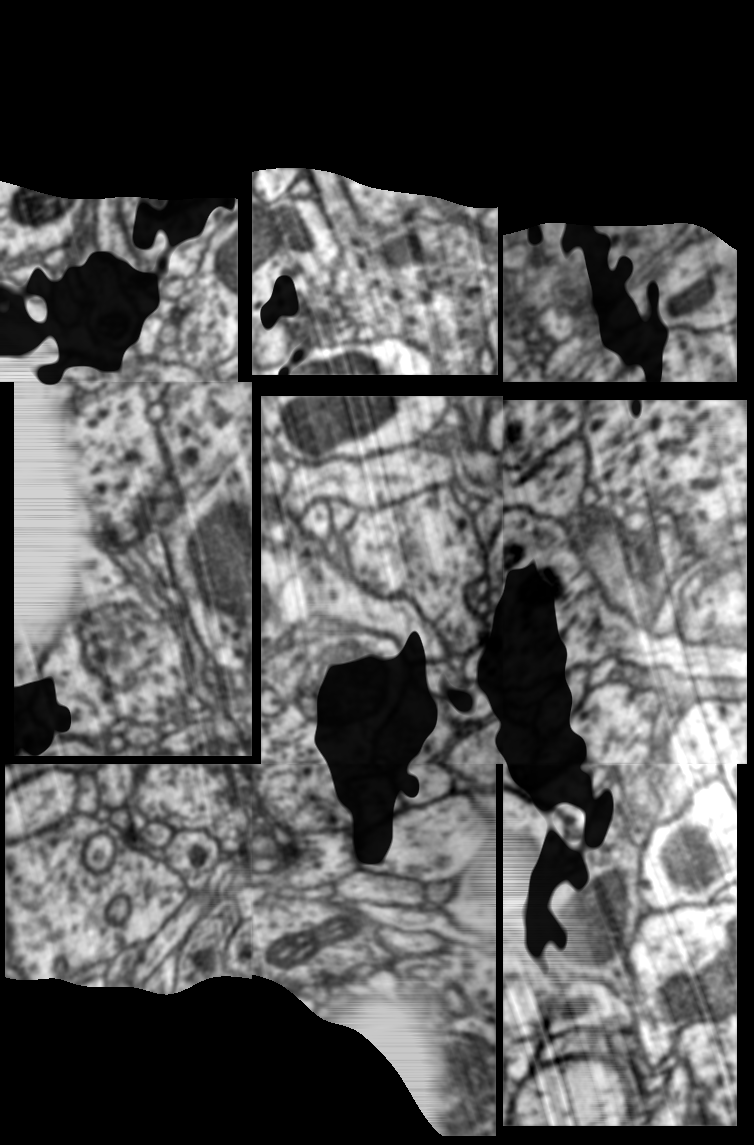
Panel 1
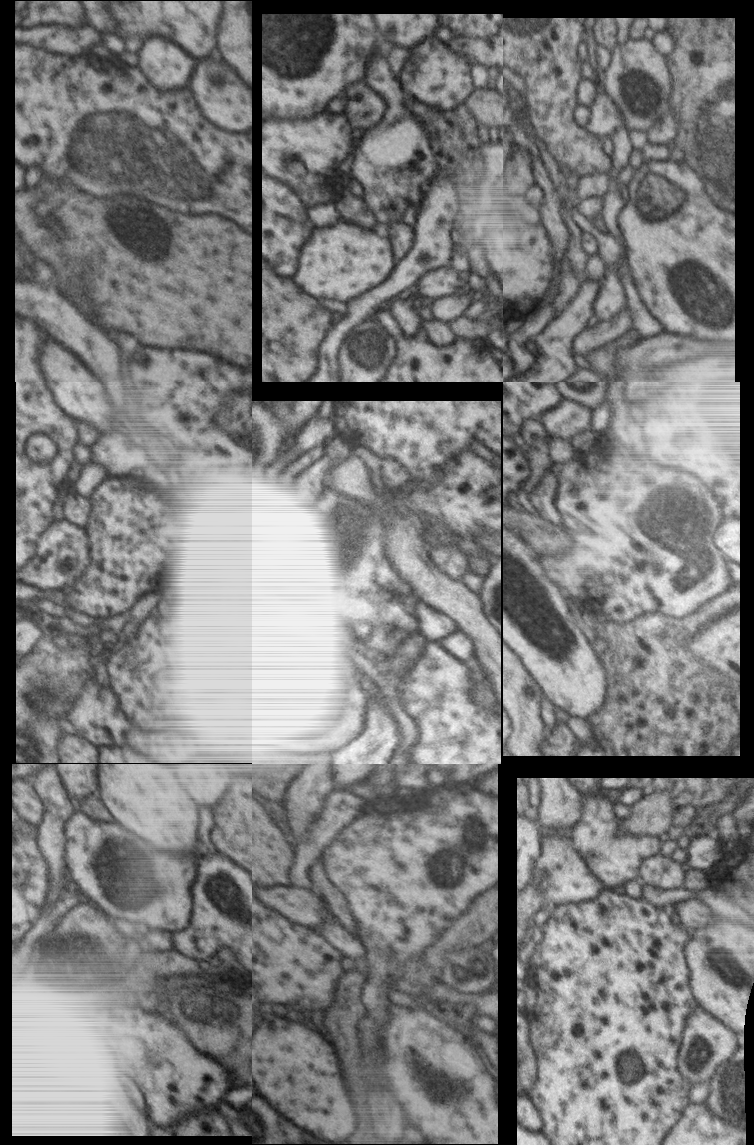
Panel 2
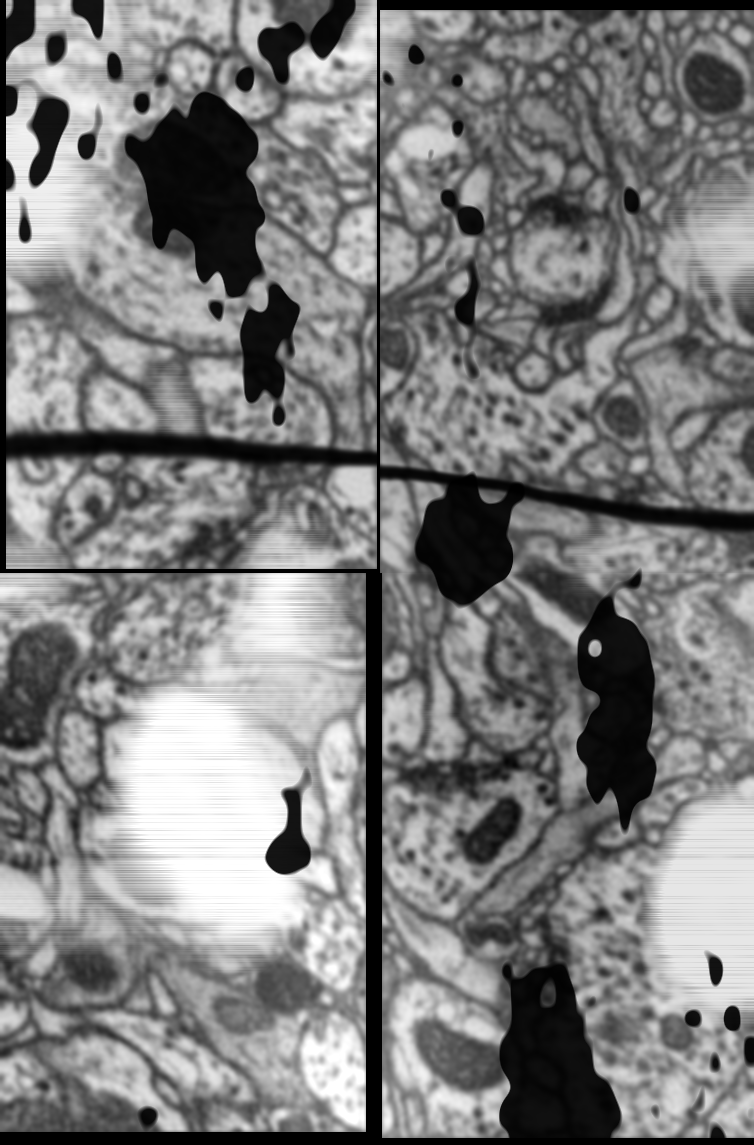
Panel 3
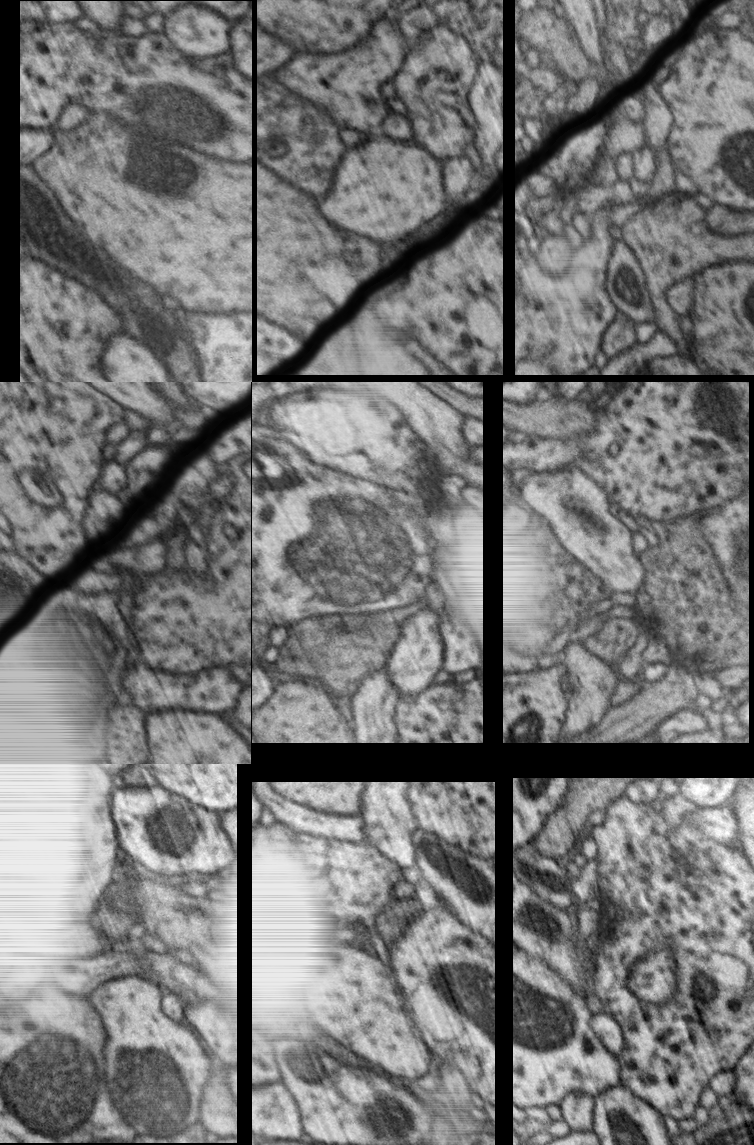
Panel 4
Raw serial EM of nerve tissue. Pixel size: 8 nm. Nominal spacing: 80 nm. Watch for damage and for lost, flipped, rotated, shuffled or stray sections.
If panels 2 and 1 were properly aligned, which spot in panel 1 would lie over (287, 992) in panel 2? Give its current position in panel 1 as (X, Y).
(639, 739)

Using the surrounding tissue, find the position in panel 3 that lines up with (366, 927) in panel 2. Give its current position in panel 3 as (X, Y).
(403, 906)

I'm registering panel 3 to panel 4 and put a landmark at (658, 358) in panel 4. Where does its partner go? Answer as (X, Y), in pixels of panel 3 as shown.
(646, 492)

